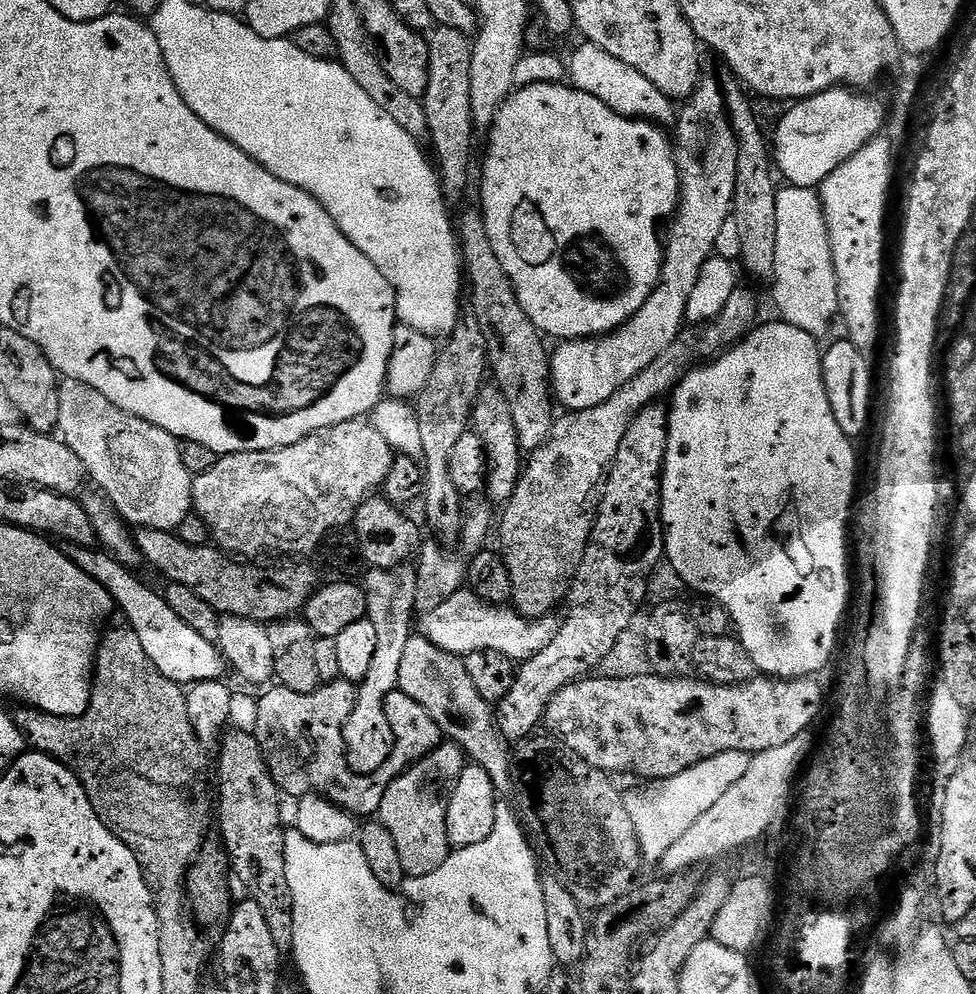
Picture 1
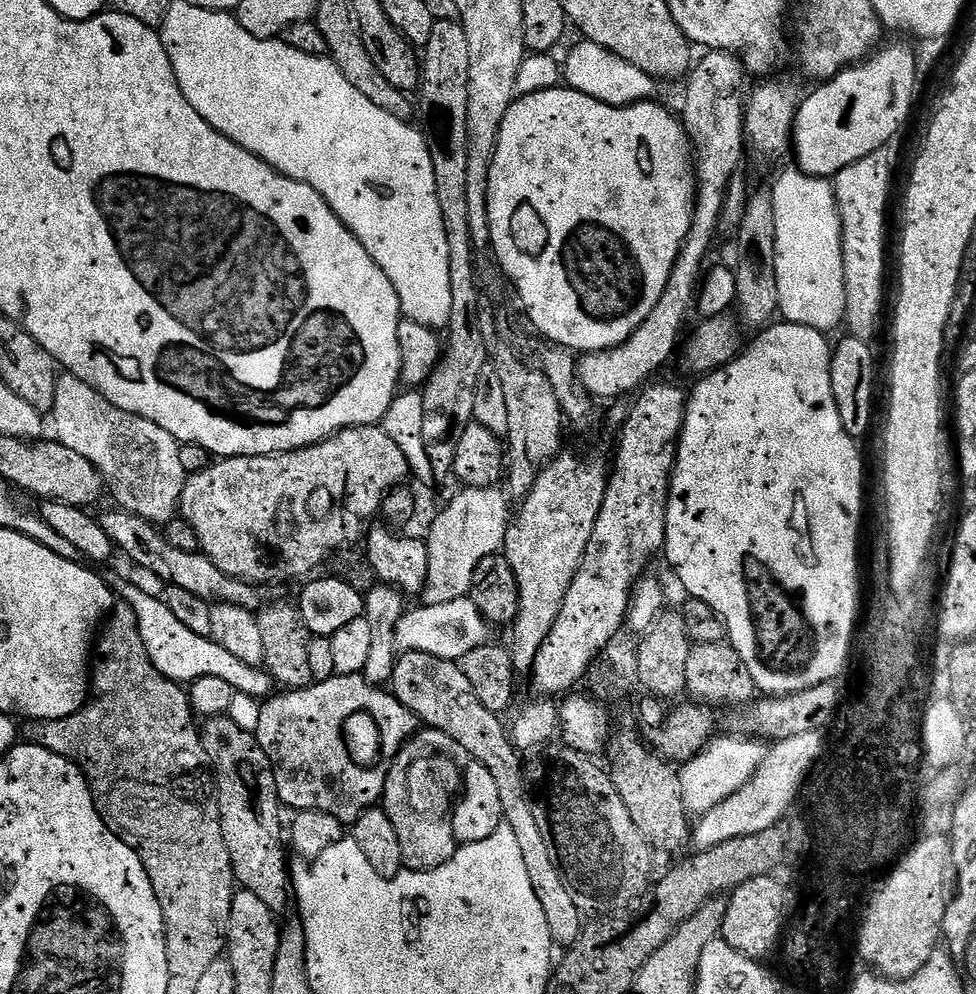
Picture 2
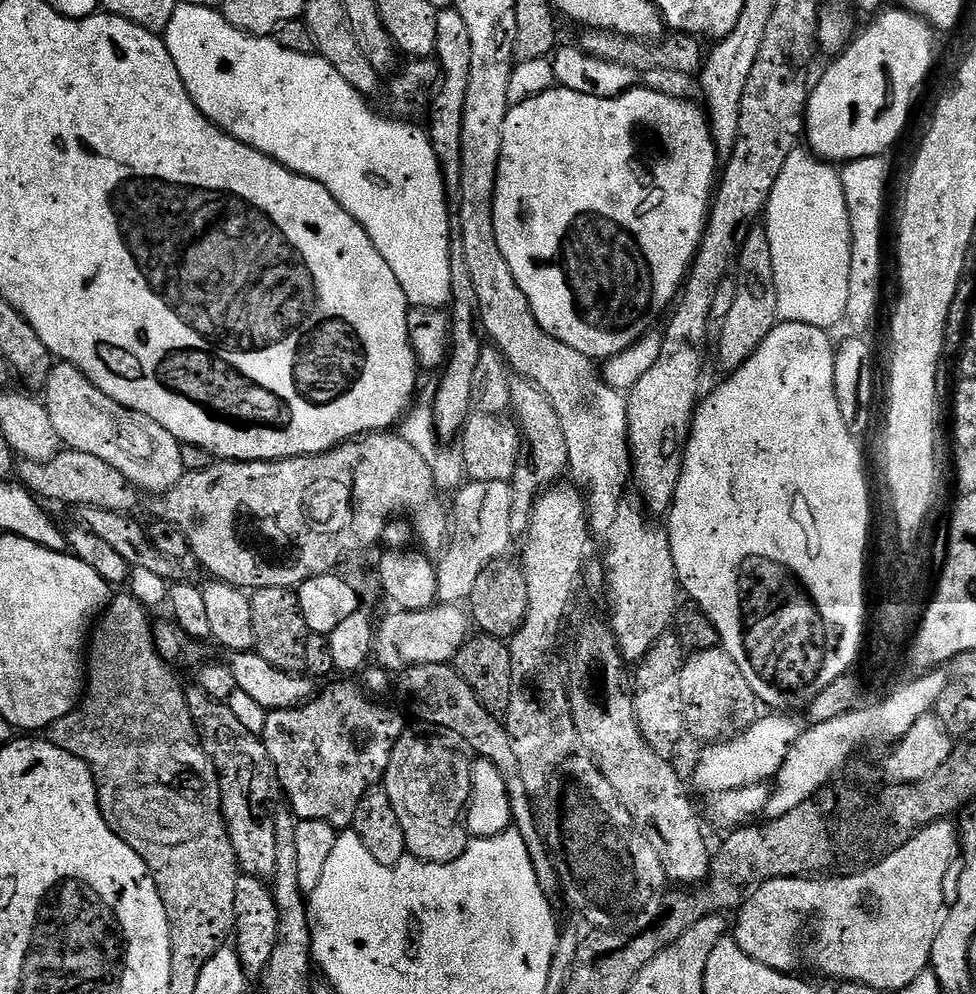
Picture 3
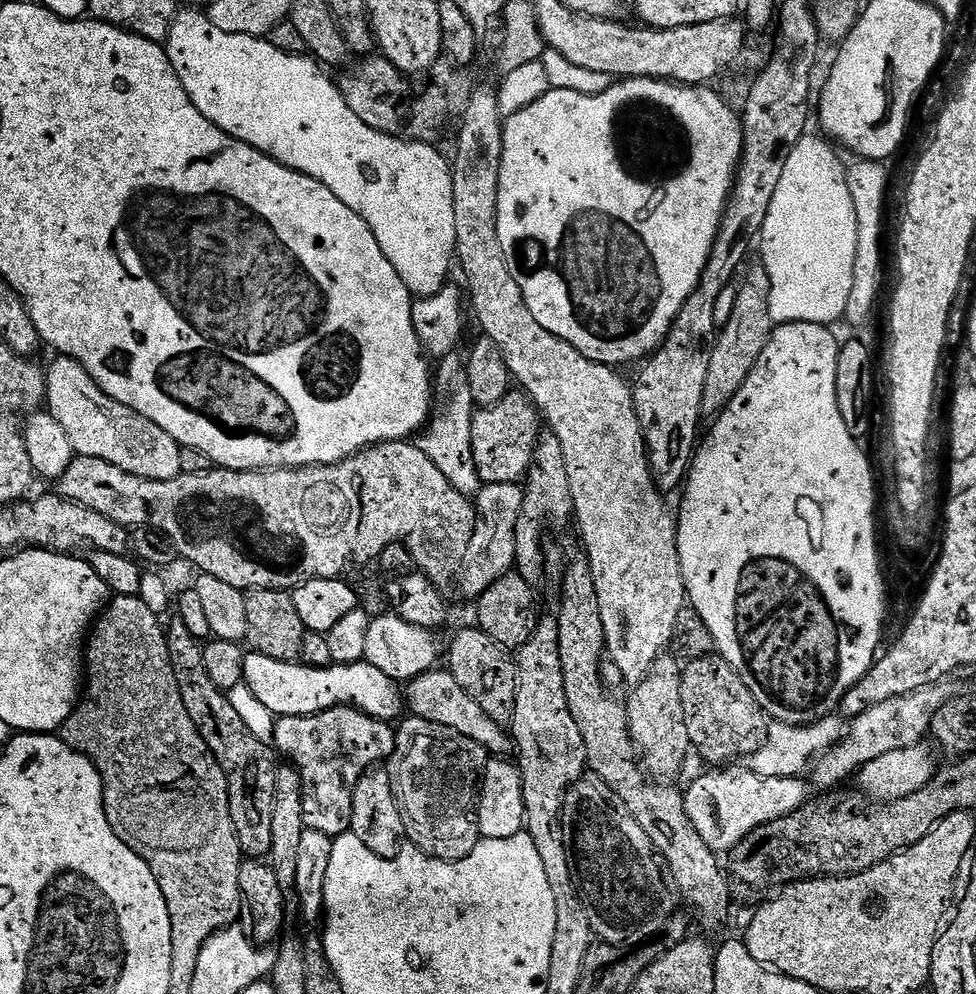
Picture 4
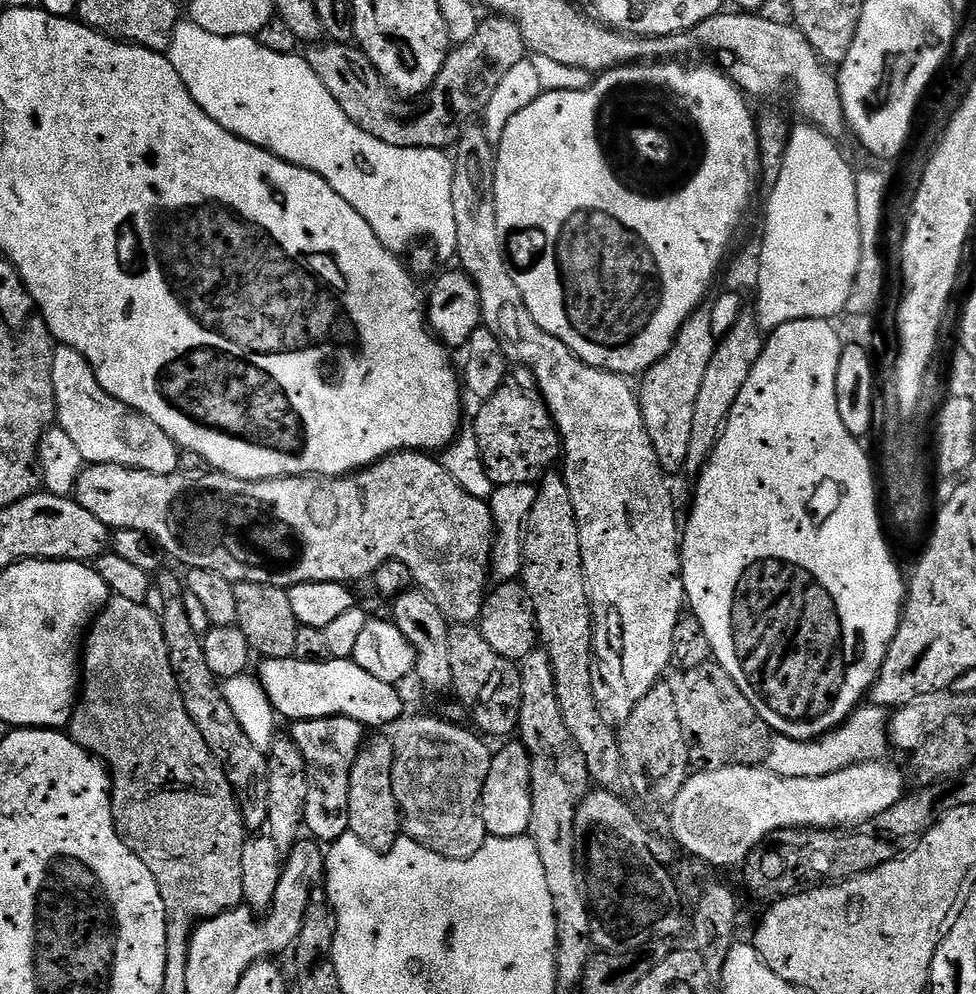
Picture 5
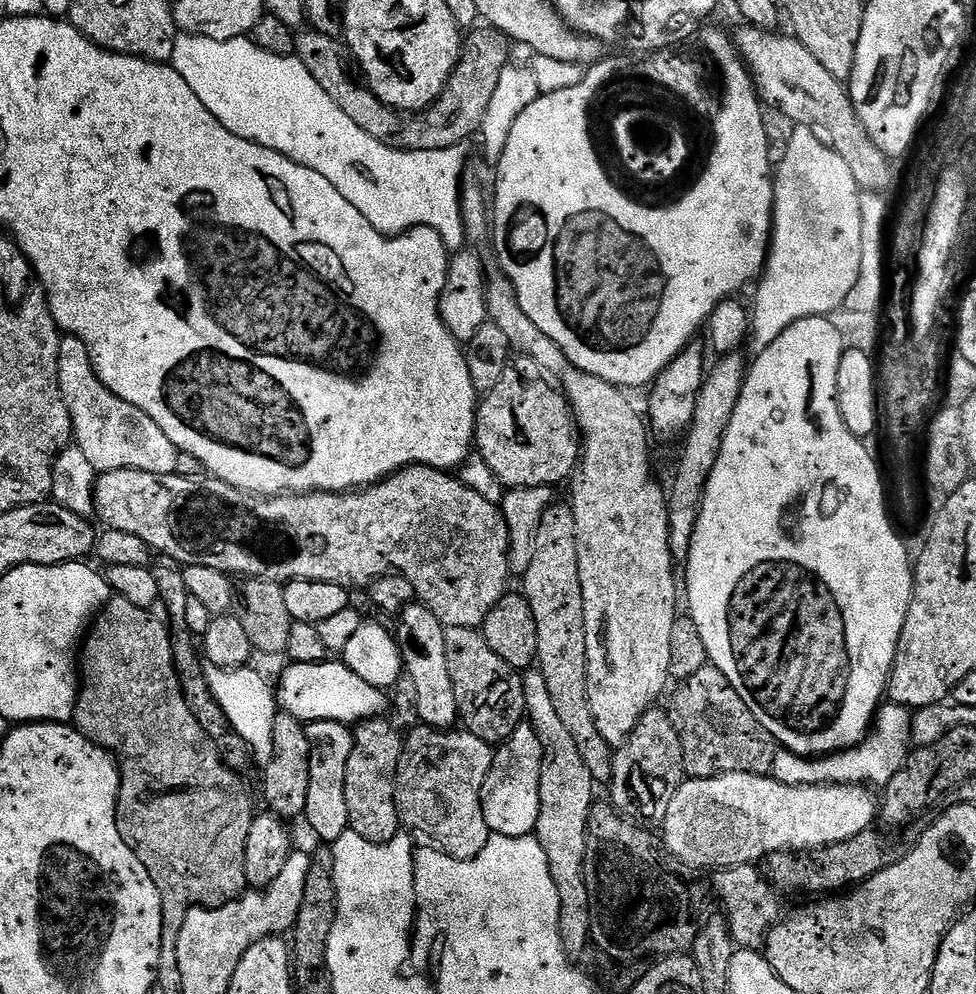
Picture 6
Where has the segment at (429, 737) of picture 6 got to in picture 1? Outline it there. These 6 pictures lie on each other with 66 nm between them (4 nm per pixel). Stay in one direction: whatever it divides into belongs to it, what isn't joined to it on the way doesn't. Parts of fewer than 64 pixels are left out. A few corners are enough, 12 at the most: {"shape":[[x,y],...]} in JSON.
{"shape":[[441,742],[384,789],[378,820],[405,877],[446,862],[465,766]]}

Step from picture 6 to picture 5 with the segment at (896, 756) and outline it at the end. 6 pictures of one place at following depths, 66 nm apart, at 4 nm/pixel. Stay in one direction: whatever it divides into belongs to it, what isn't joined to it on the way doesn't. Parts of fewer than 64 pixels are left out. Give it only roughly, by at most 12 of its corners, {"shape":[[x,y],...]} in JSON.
{"shape":[[861,706],[814,740],[776,736],[771,771],[822,778],[890,752],[889,713]]}

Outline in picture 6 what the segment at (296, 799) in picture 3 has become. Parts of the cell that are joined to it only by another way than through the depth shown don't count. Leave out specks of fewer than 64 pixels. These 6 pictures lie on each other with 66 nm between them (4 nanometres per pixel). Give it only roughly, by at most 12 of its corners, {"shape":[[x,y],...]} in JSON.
{"shape":[[307,725],[310,794],[303,819],[320,842],[349,831],[346,766],[353,729]]}

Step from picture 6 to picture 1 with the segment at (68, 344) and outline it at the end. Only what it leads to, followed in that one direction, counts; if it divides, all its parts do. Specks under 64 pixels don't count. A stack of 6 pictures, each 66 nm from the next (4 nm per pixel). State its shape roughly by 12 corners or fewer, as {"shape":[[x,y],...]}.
{"shape":[[61,379],[58,436],[120,519],[193,515],[180,441]]}

